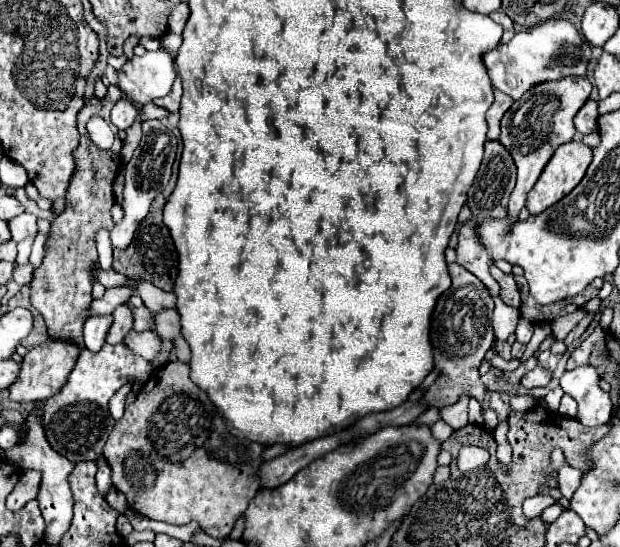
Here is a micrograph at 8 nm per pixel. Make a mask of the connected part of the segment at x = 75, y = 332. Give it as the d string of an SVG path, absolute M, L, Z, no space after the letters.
M108 85L104 99L92 97L78 111L78 131L80 143L74 149L74 175L66 191L66 209L52 221L50 235L46 239L46 255L42 265L34 269L34 279L30 283L30 303L38 309L46 321L48 333L52 339L72 339L80 343L82 349L82 325L88 319L88 305L92 301L92 267L98 261L96 253L96 231L98 227L112 229L114 221L110 217L110 207L114 205L112 183L120 171L120 149L122 141L114 143L108 151L98 149L86 131L86 121L92 115L108 115L116 101L122 97L116 85Z

